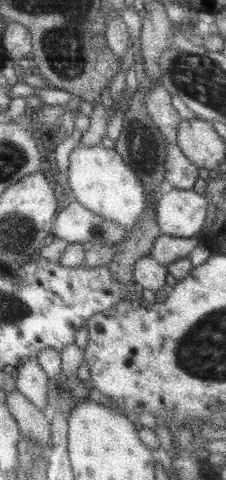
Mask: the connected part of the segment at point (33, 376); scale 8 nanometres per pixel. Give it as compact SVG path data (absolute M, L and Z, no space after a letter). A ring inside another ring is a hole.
M31 357L29 361L17 367L19 373L16 379L16 389L39 408L43 413L48 412L47 391L49 378L39 366L38 357Z

